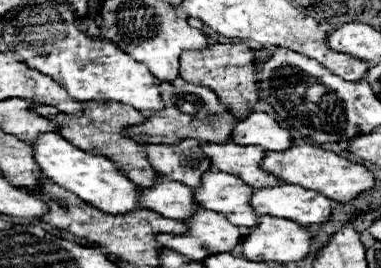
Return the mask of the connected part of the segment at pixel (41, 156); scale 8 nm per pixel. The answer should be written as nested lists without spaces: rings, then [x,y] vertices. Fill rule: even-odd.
[[[42,133],[30,143],[30,147],[34,153],[36,165],[40,167],[40,175],[44,179],[50,179],[56,185],[72,191],[84,203],[94,205],[100,211],[106,211],[112,215],[132,211],[134,207],[142,207],[136,201],[138,187],[126,175],[122,175],[118,169],[114,169],[114,163],[110,163],[110,159],[106,159],[104,155],[92,155],[92,153],[80,151],[78,147],[70,145],[60,133]]]

